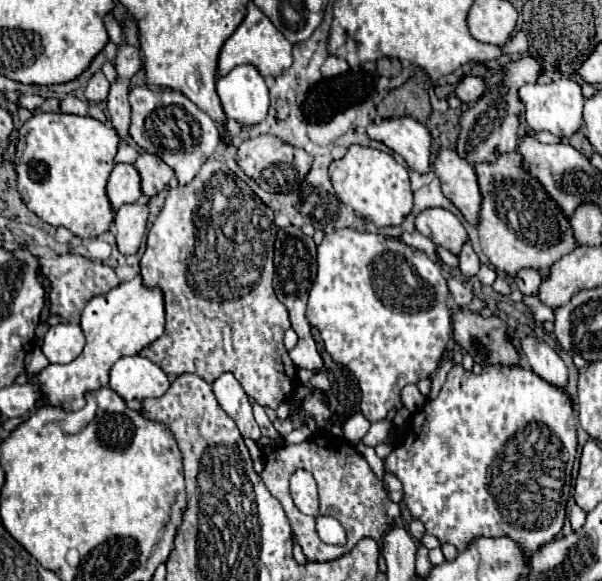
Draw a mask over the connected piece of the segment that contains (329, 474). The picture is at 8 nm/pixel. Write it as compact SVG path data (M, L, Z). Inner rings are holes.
M314 435L298 445L278 445L264 453L264 469L260 473L264 485L268 491L282 503L294 537L304 549L304 555L308 561L332 561L342 555L346 555L360 539L372 537L380 541L390 525L394 523L394 515L400 515L400 507L392 503L386 497L386 491L382 487L382 481L376 479L364 457L346 441L332 435ZM298 469L306 469L314 475L318 483L318 495L320 495L320 515L332 515L336 517L342 527L346 529L346 545L326 545L320 541L316 533L316 517L308 517L300 513L290 497L288 479Z

